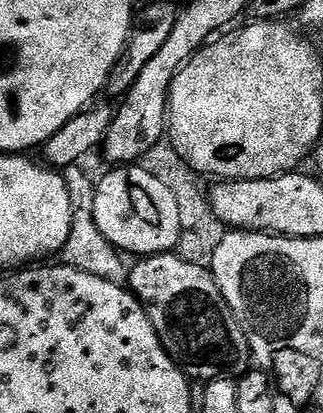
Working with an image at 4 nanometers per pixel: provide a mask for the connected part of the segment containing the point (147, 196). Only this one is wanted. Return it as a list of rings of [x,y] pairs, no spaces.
[[[125,164],[110,170],[113,171],[103,175],[96,183],[95,224],[99,224],[99,232],[103,232],[109,243],[126,255],[152,256],[170,253],[180,243],[183,231],[180,224],[179,204],[176,203],[168,181],[164,177],[143,170],[137,164]]]

